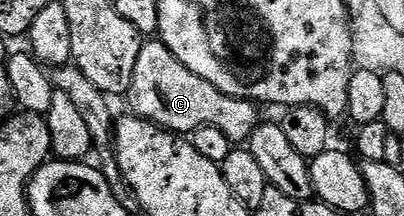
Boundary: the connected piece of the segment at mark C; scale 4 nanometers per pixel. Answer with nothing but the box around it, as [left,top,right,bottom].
[126,41,262,145]

